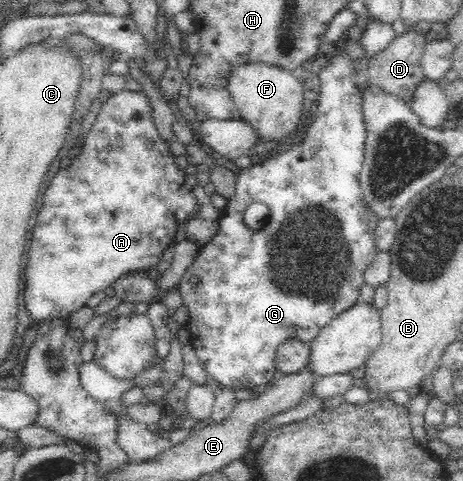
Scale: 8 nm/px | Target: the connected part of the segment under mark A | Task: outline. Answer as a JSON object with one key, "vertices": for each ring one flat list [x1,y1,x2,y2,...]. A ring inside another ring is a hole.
{"vertices":[[127,89,112,94,106,102,102,103,101,110,94,121,92,130,88,133,84,140,84,147,81,148,81,154,76,159,72,159,72,164,66,170,60,170,56,178,50,183,50,188,46,190,40,199,42,204,37,215,37,225,34,228,34,236,30,244,30,259,24,269,24,300,28,315,32,322,40,324,42,321,52,319,66,319,72,312,77,312,80,308,88,305,89,299,96,292,103,290,106,286,110,286,114,280,118,280,118,276,122,276,124,272,134,272,134,270,149,270,157,265,164,250,178,242,181,236,181,224,174,219,174,213,178,208,188,213,195,211,197,201,191,195,191,187,185,186,185,172,180,172,174,162,175,156,170,153,168,144,160,138,154,122,152,121,152,108,148,103,148,98,144,91,133,92]]}

